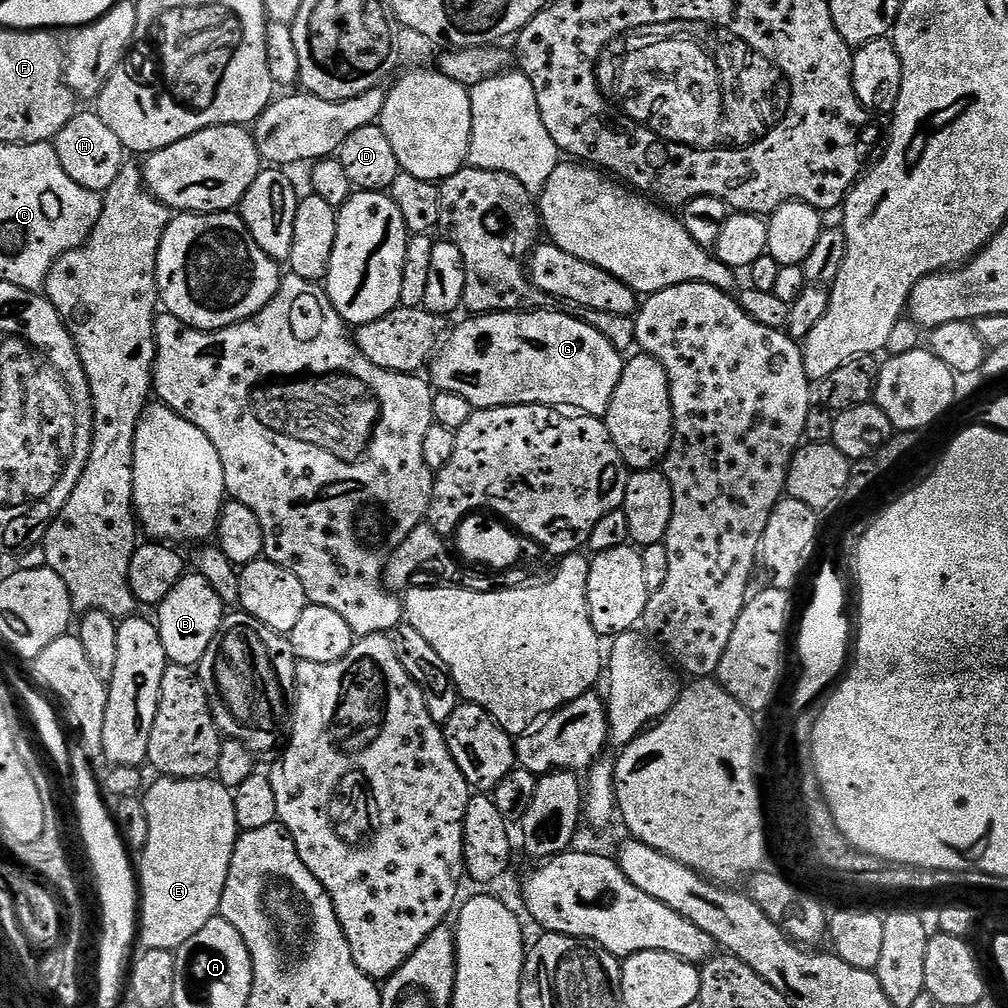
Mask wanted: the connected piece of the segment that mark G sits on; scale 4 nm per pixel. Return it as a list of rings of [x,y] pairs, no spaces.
[[[562,310],[486,312],[467,318],[453,330],[448,345],[446,340],[430,361],[430,380],[439,391],[462,394],[476,410],[511,404],[544,404],[547,408],[575,410],[585,416],[607,417],[610,398],[614,398],[626,360],[594,326],[570,318]]]

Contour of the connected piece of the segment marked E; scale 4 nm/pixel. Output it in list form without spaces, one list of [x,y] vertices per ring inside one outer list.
[[[156,778],[152,785],[147,785],[142,799],[150,834],[146,846],[139,853],[140,866],[138,862],[138,896],[142,901],[138,911],[138,940],[144,948],[167,952],[181,948],[219,913],[238,835],[232,798],[230,789],[215,778]]]

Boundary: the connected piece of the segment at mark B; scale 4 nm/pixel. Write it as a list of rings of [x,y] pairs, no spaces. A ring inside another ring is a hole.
[[[185,574],[178,586],[174,586],[174,590],[170,590],[170,594],[166,594],[166,598],[158,605],[158,612],[162,646],[169,661],[174,664],[196,666],[206,654],[210,642],[214,642],[224,622],[226,607],[206,578],[197,574]]]

